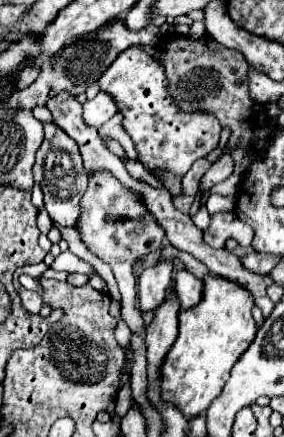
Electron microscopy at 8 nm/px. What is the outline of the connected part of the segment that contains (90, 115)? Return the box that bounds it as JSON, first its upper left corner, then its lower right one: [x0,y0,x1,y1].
[83,91,117,129]

